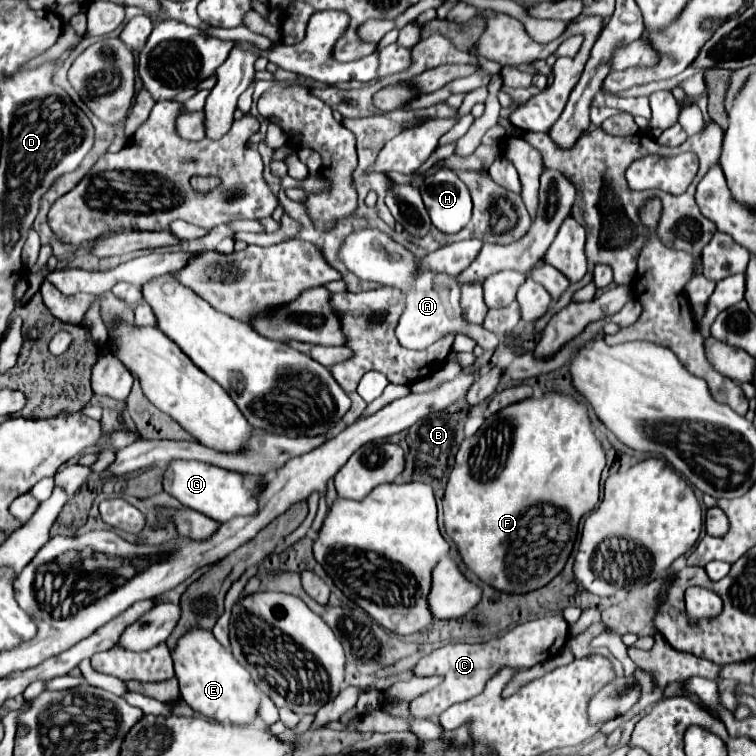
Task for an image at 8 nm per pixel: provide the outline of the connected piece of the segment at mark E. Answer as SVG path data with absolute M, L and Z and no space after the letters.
M191 629L177 639L175 649L171 651L175 677L179 681L181 699L197 713L215 719L219 723L233 725L251 725L257 719L257 707L261 701L261 691L255 687L251 675L237 663L237 659L217 643L211 631Z

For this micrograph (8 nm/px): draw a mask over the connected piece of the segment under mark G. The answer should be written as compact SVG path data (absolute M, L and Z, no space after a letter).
M171 461L163 477L163 489L181 505L195 509L219 523L237 515L253 515L257 511L257 497L243 487L241 473L201 461Z

